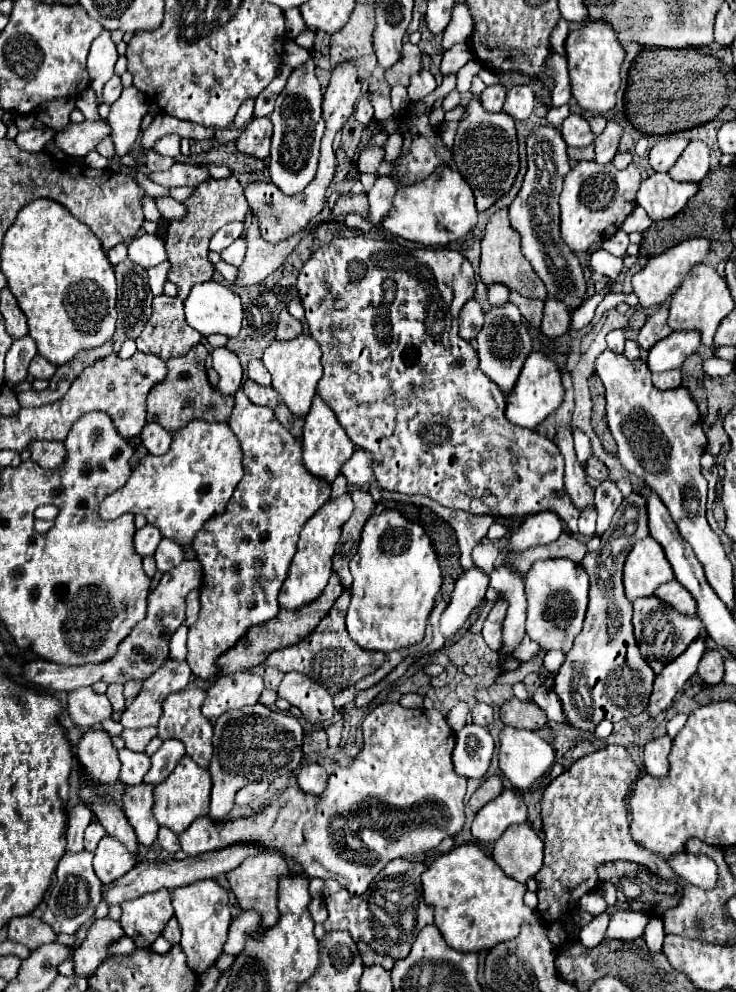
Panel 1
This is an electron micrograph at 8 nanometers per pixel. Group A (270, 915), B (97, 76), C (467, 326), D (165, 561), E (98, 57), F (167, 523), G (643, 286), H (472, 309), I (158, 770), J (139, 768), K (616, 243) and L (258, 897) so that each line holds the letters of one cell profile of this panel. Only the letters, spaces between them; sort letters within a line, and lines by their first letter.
A L
B E
C H
D
F
G
I
J
K

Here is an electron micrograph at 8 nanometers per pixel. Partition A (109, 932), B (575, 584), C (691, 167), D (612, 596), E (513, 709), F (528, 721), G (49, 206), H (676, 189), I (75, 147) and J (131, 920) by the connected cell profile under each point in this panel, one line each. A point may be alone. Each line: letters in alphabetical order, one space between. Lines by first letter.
A
B
C
D
E F
G
H
I
J

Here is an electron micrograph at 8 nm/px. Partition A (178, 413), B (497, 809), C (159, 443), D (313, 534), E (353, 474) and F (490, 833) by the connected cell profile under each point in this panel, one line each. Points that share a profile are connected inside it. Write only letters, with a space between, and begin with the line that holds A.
A
B F
C
D
E

